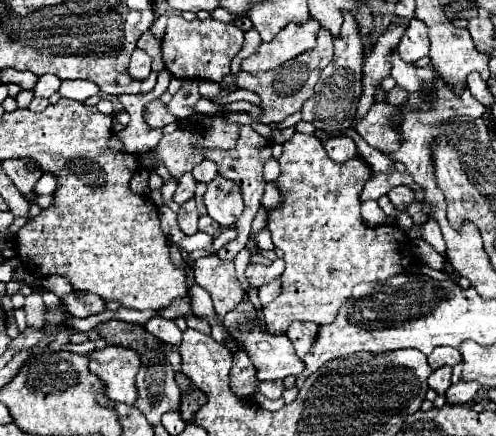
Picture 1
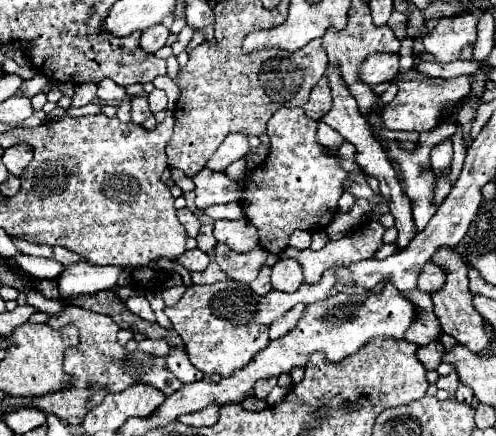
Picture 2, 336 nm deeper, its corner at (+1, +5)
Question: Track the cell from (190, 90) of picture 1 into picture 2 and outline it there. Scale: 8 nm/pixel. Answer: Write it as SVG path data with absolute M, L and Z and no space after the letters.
M153 90L147 98L149 98L149 108L153 114L167 108L167 94L163 90Z

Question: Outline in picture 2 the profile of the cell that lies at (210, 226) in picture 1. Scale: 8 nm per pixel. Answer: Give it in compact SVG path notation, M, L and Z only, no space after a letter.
M213 224L201 226L201 230L199 230L199 234L197 234L197 246L199 246L199 250L211 252L211 250L215 248L215 244L217 244L217 240L215 240L215 236L213 236Z

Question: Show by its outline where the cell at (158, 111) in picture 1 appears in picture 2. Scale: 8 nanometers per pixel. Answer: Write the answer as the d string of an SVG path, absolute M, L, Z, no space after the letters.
M147 96L131 98L131 120L135 124L143 124L149 116L151 116L151 110L149 110L149 104L147 104Z

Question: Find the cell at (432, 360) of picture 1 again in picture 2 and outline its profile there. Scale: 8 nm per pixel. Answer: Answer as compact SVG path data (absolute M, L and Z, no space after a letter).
M413 288L409 292L401 292L401 296L409 296L409 300L413 300L417 304L417 308L421 308L421 316L417 318L417 322L413 322L405 330L403 338L417 346L425 346L429 342L439 340L439 324L437 324L437 316L433 314L431 296L425 292L419 292L417 288Z

